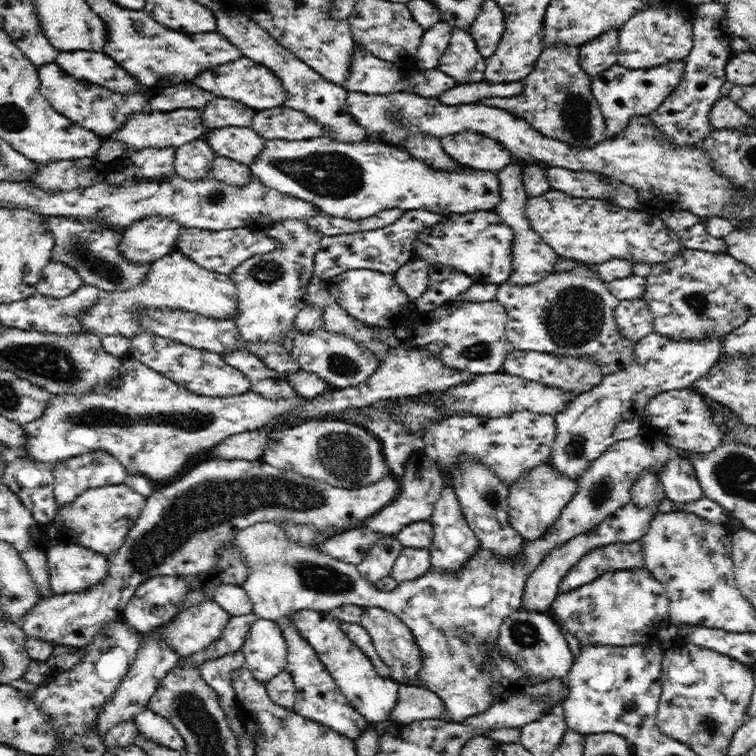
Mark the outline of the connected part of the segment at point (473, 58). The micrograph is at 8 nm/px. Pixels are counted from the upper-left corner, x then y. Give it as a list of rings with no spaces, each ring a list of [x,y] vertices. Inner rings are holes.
[[[456,27],[448,48],[438,58],[437,68],[458,85],[482,81],[484,66],[485,58],[478,52],[472,35]]]

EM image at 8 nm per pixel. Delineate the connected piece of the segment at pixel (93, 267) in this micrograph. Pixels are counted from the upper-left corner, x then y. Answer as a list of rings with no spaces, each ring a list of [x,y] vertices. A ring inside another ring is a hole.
[[[42,215],[41,224],[54,242],[50,261],[72,268],[84,285],[95,286],[102,293],[126,292],[139,287],[150,278],[151,264],[128,260],[119,248],[124,238],[124,229],[110,227],[110,223],[104,219],[101,221],[98,217]]]

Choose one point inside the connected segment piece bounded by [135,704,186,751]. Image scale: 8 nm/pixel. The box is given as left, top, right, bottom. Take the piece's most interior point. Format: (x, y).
(156, 726)

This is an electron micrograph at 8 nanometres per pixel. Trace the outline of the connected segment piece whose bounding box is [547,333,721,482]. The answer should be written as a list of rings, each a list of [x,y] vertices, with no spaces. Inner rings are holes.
[[[652,333],[638,342],[638,360],[625,371],[605,376],[598,386],[574,397],[564,412],[554,417],[554,440],[550,444],[548,467],[558,475],[578,482],[594,460],[600,458],[617,439],[614,431],[620,424],[642,418],[646,405],[665,392],[688,388],[704,378],[715,365],[721,342],[710,340],[703,344],[685,344],[665,340]]]

